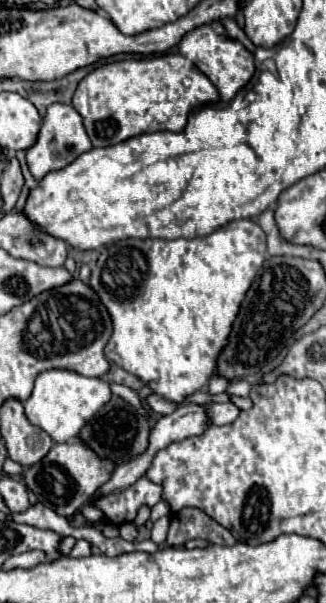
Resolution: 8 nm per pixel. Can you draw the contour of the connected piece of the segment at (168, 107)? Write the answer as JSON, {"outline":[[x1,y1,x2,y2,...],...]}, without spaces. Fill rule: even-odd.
{"outline":[[161,54,161,56,139,58,139,60,117,60,117,62,103,64,93,72,89,72,79,82,73,96,73,106,81,114,93,146,113,146,131,136,159,132,159,130,179,132,187,124,191,110,215,102,219,102,219,92,215,84,183,54]]}

